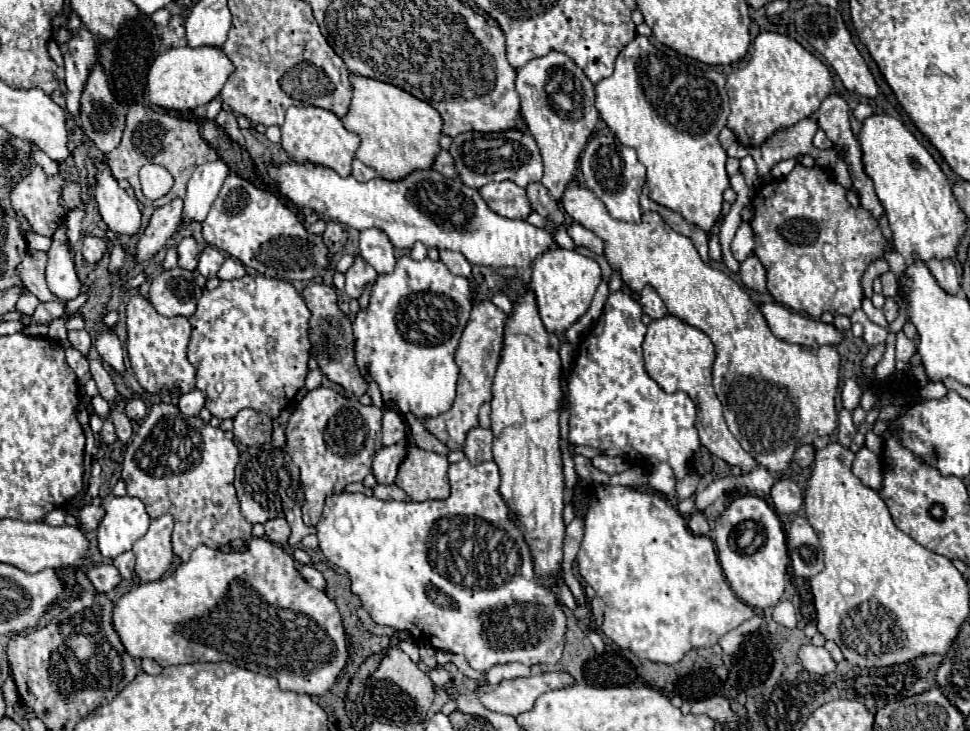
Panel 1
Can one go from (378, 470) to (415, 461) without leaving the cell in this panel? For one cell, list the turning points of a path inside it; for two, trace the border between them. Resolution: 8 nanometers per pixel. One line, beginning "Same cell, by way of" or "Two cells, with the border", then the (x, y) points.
Two cells, with the border (394, 484), (395, 479), (397, 478), (399, 465), (401, 465), (401, 463), (403, 463), (403, 461), (405, 460), (405, 457), (407, 457), (407, 443)

